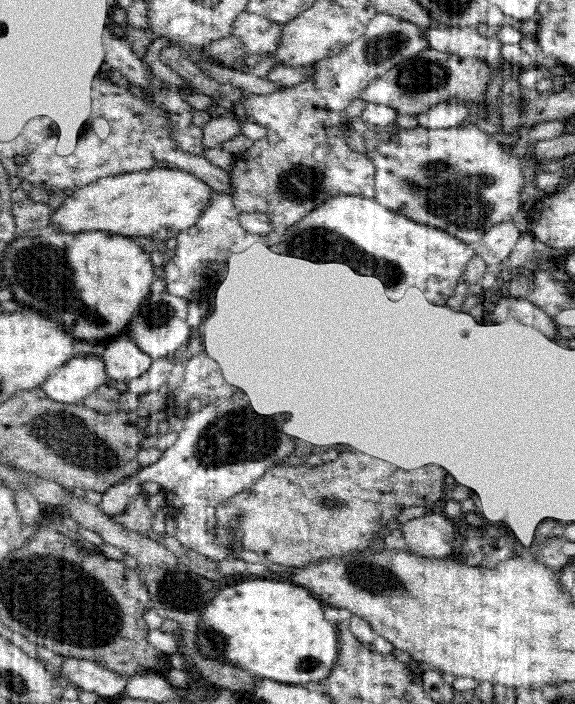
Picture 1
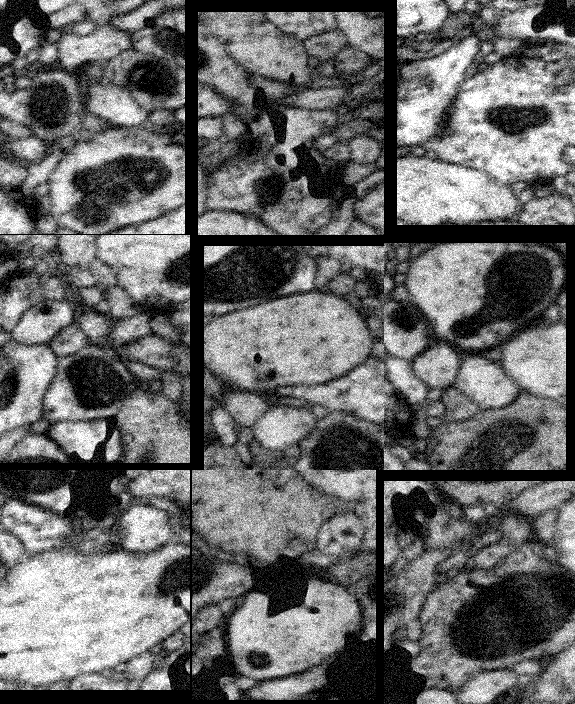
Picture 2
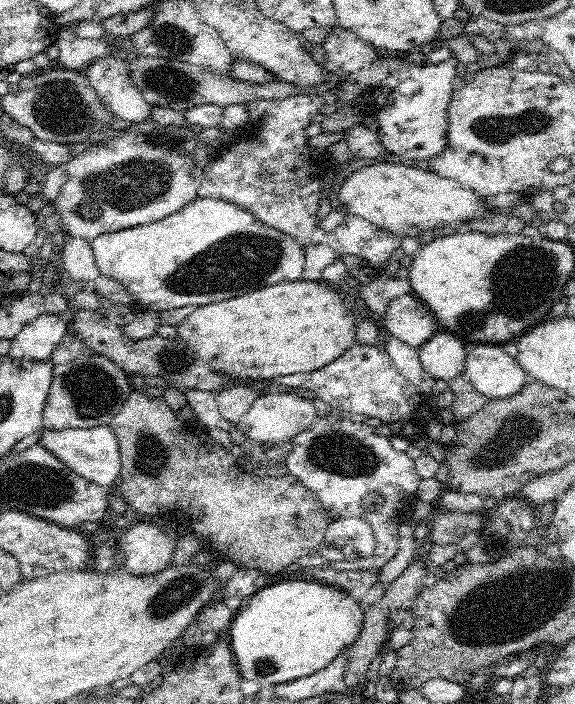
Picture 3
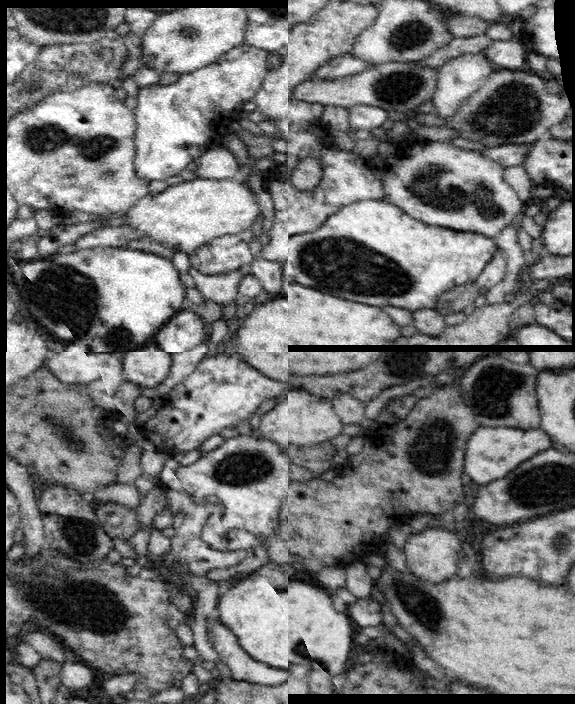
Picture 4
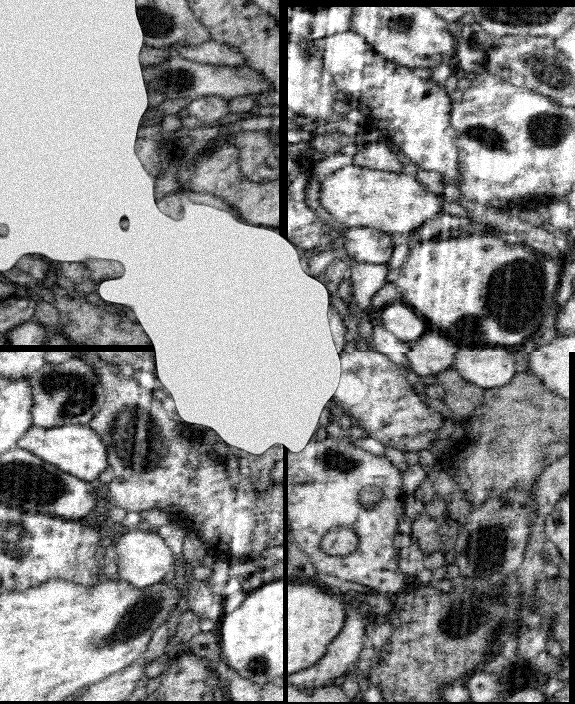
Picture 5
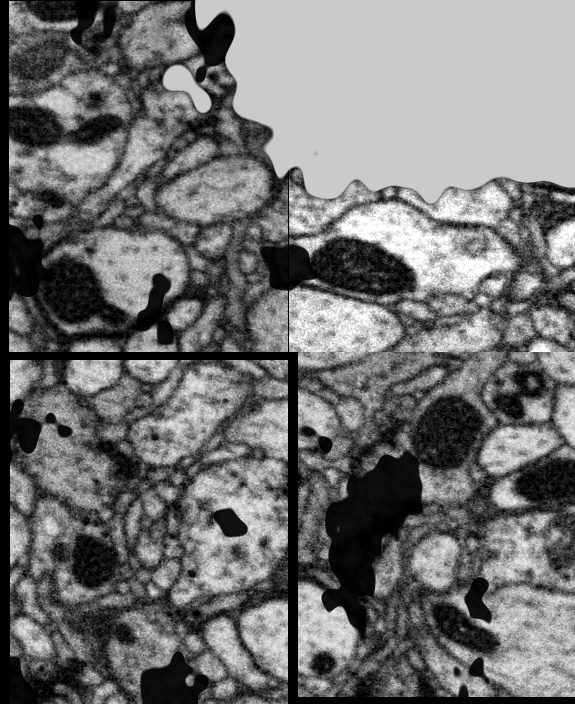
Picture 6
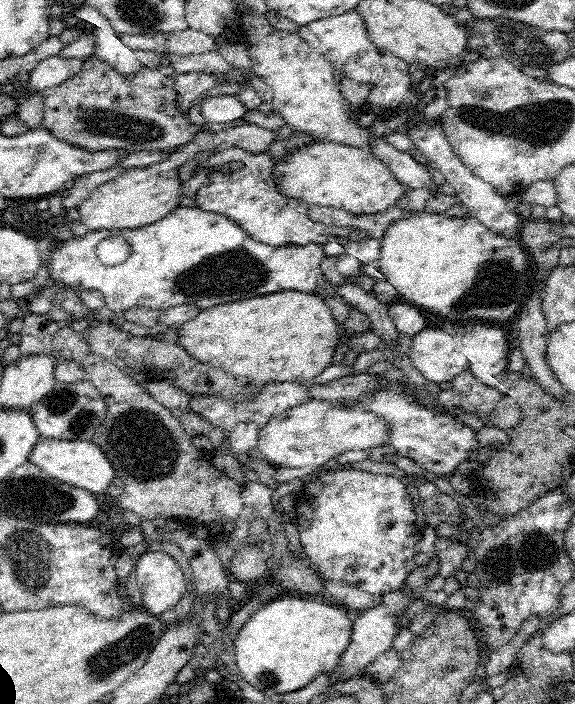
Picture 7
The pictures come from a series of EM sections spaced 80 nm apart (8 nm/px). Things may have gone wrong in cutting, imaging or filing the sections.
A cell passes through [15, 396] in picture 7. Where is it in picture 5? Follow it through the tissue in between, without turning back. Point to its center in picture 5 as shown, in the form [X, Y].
[18, 358]

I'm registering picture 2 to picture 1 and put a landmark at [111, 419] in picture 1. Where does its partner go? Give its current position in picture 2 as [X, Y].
[454, 426]

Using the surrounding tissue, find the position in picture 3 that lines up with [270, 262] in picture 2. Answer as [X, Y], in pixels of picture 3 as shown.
[258, 251]

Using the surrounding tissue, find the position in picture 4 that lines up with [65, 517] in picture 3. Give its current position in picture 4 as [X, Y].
[515, 516]

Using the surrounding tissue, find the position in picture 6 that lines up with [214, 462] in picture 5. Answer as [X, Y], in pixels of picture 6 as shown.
[365, 459]

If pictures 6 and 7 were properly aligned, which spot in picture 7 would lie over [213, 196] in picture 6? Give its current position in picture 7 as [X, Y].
[359, 187]

